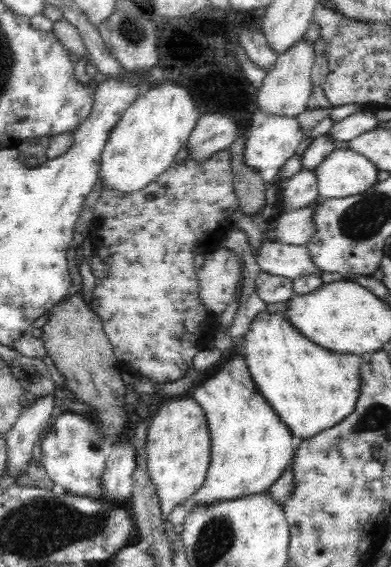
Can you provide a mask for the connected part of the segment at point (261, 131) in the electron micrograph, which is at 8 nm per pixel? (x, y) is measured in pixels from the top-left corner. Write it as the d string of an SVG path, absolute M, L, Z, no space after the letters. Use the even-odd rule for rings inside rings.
M259 109L254 112L252 125L245 132L248 133L243 153L245 164L255 169L264 181L274 181L274 169L280 170L280 167L294 155L294 151L304 140L304 131L296 117L268 115Z

